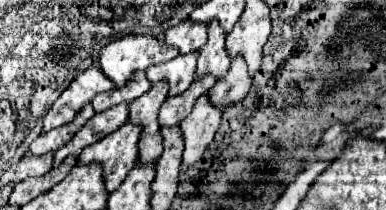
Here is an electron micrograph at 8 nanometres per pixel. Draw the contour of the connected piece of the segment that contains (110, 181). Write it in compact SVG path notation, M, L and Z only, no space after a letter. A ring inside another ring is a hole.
M126 122L104 140L90 144L78 156L78 164L100 162L104 166L104 182L108 192L114 192L118 184L126 178L126 174L136 166L138 160L138 140L140 140L142 126L134 122Z

